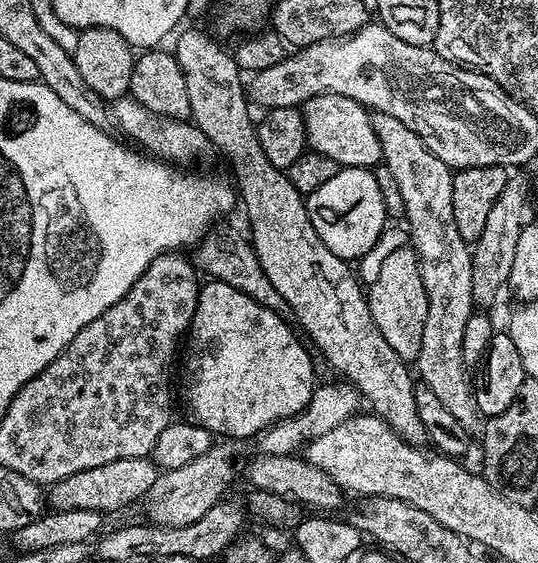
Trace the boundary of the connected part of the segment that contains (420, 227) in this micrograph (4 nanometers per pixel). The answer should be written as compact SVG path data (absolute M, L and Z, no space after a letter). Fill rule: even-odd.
M372 112L371 122L381 143L382 164L393 171L401 199L405 199L403 217L409 230L410 244L419 256L421 283L425 283L425 295L429 303L429 311L425 315L425 331L421 335L421 351L417 358L418 380L427 385L429 391L437 395L437 399L441 399L445 411L449 411L449 415L453 415L461 427L469 431L478 430L481 414L473 396L469 370L463 364L461 355L465 323L469 323L476 308L471 249L469 242L461 239L461 231L457 231L457 219L453 219L453 171L441 163L441 159L429 151L426 143L412 129L405 127L405 123L401 123L401 119Z

